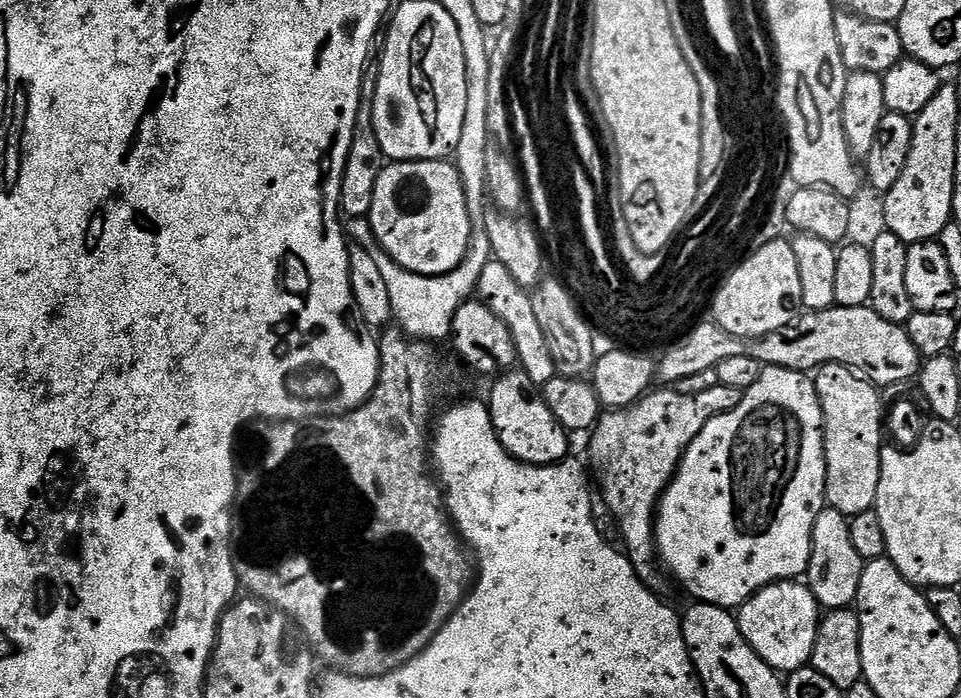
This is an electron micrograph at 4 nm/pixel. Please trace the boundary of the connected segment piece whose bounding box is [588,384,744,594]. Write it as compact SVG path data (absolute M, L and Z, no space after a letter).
M713 386L703 394L678 394L675 390L649 391L631 408L608 410L596 421L590 433L588 452L600 483L600 496L620 527L623 551L636 568L638 578L653 592L663 593L664 576L657 563L656 513L661 496L680 467L684 451L702 434L706 422L742 402L743 392L734 386Z

